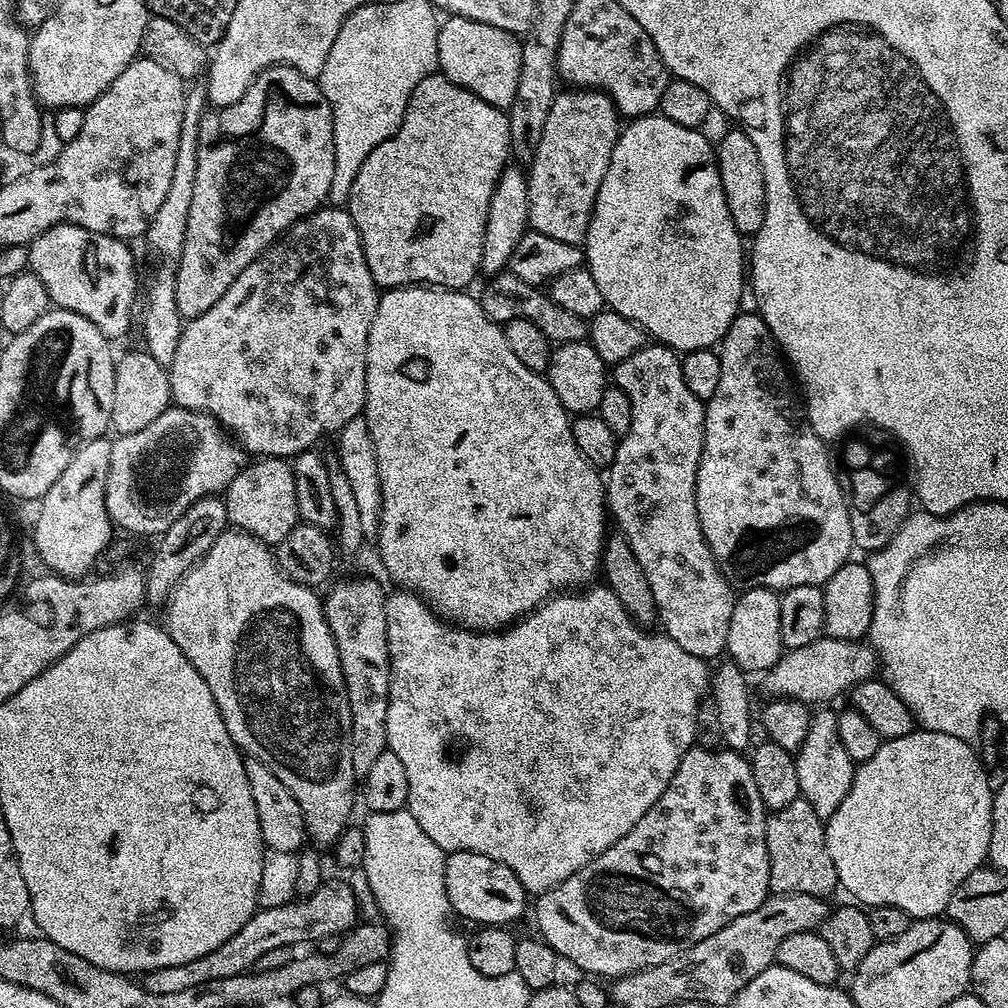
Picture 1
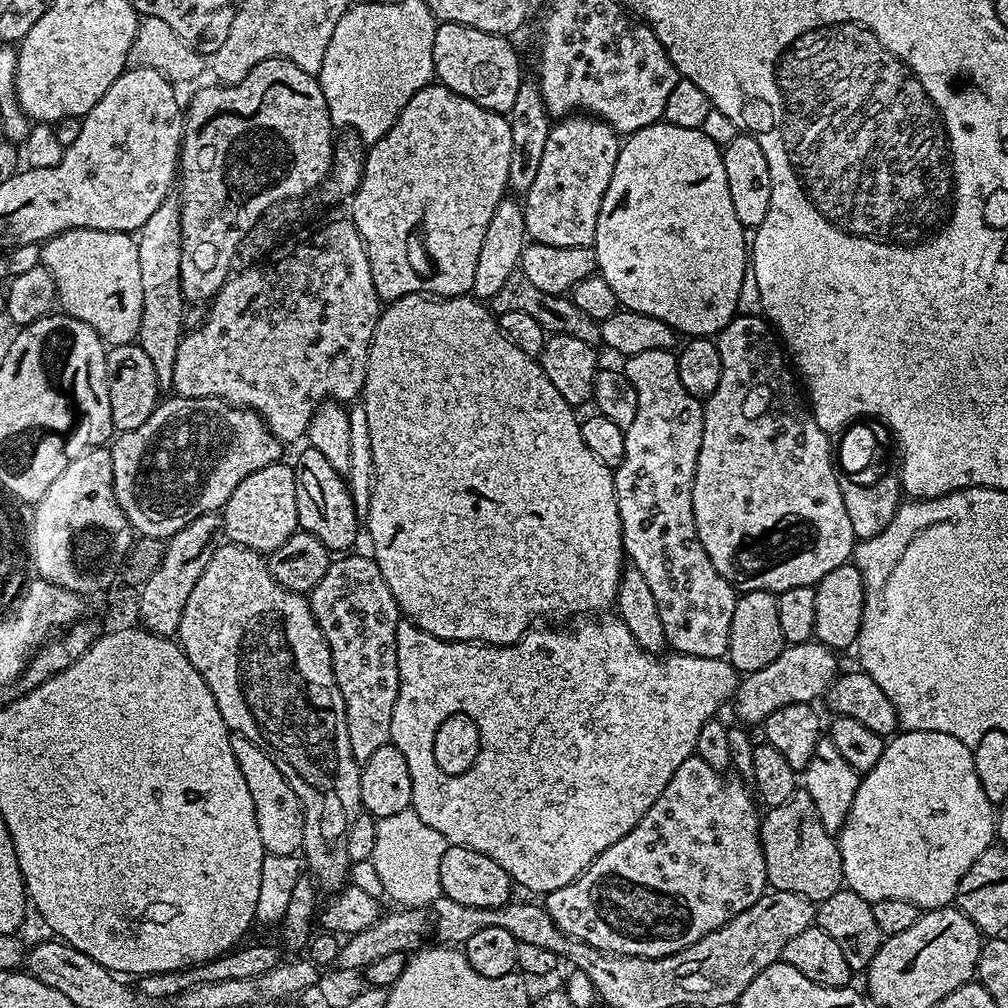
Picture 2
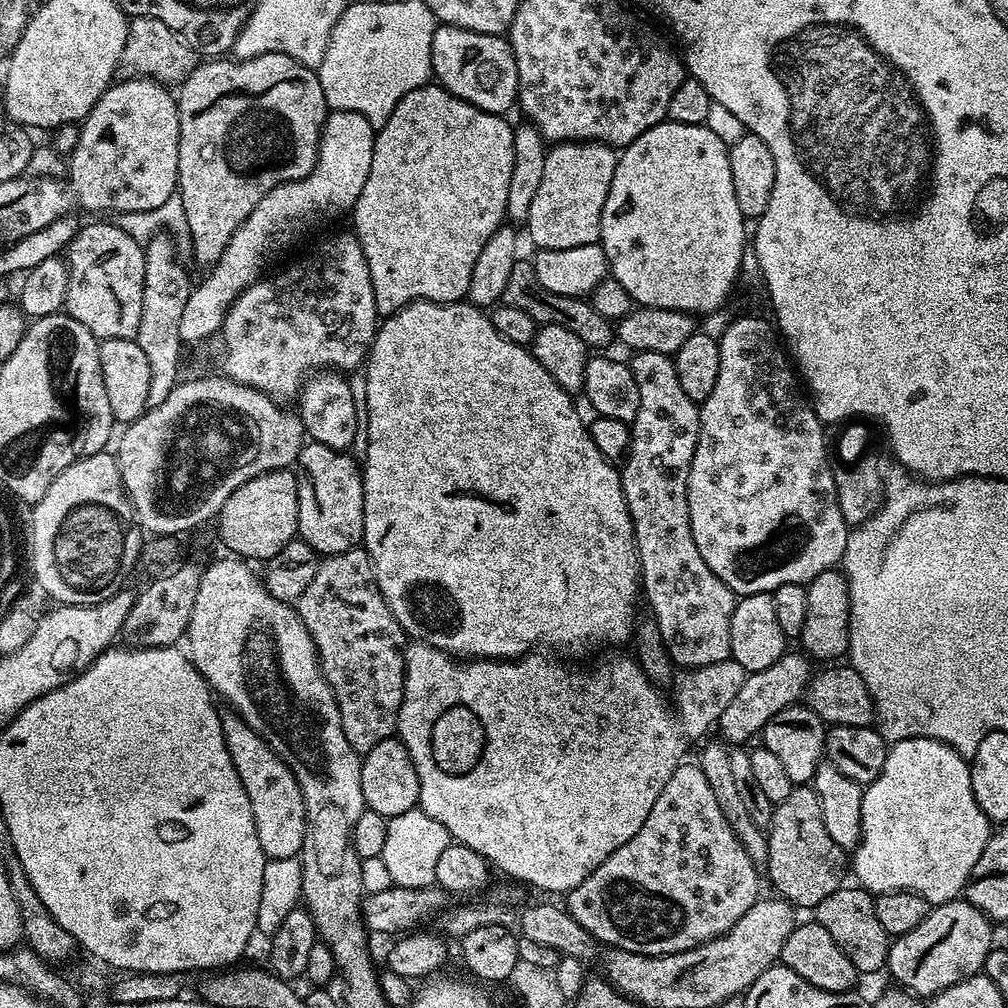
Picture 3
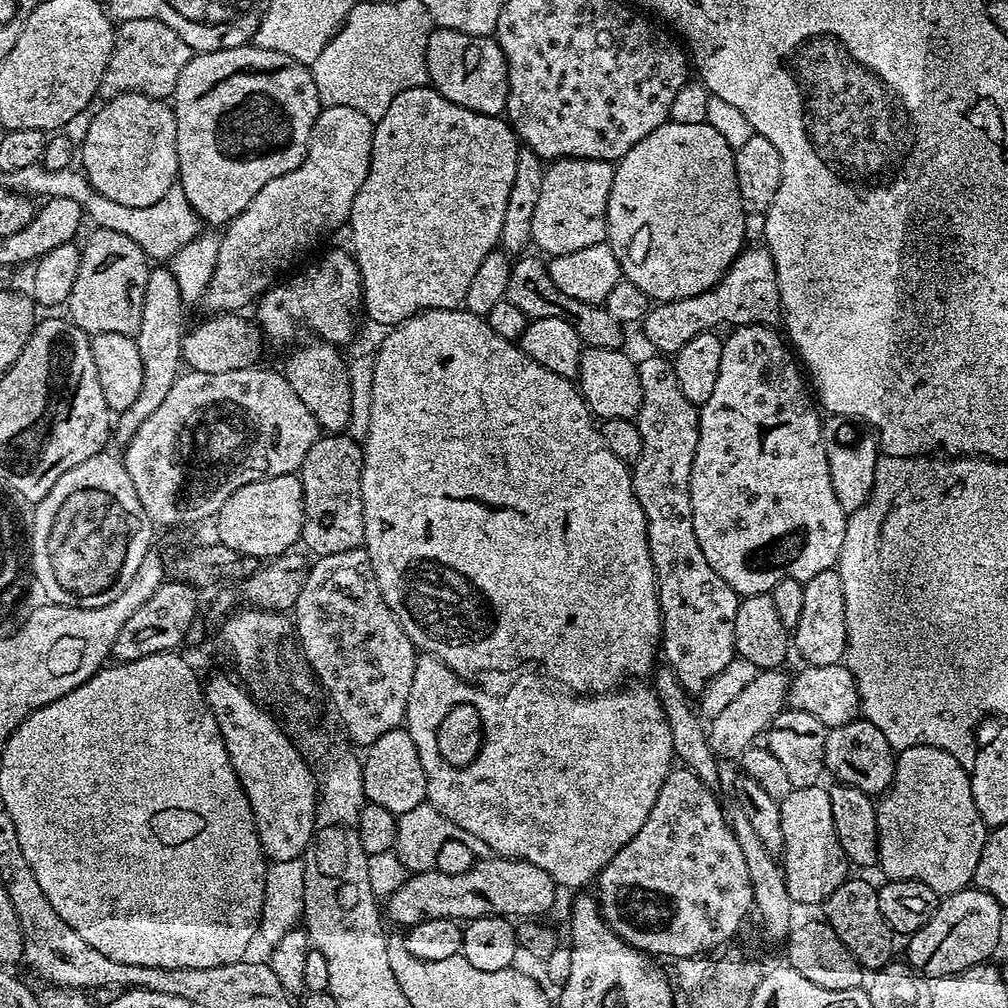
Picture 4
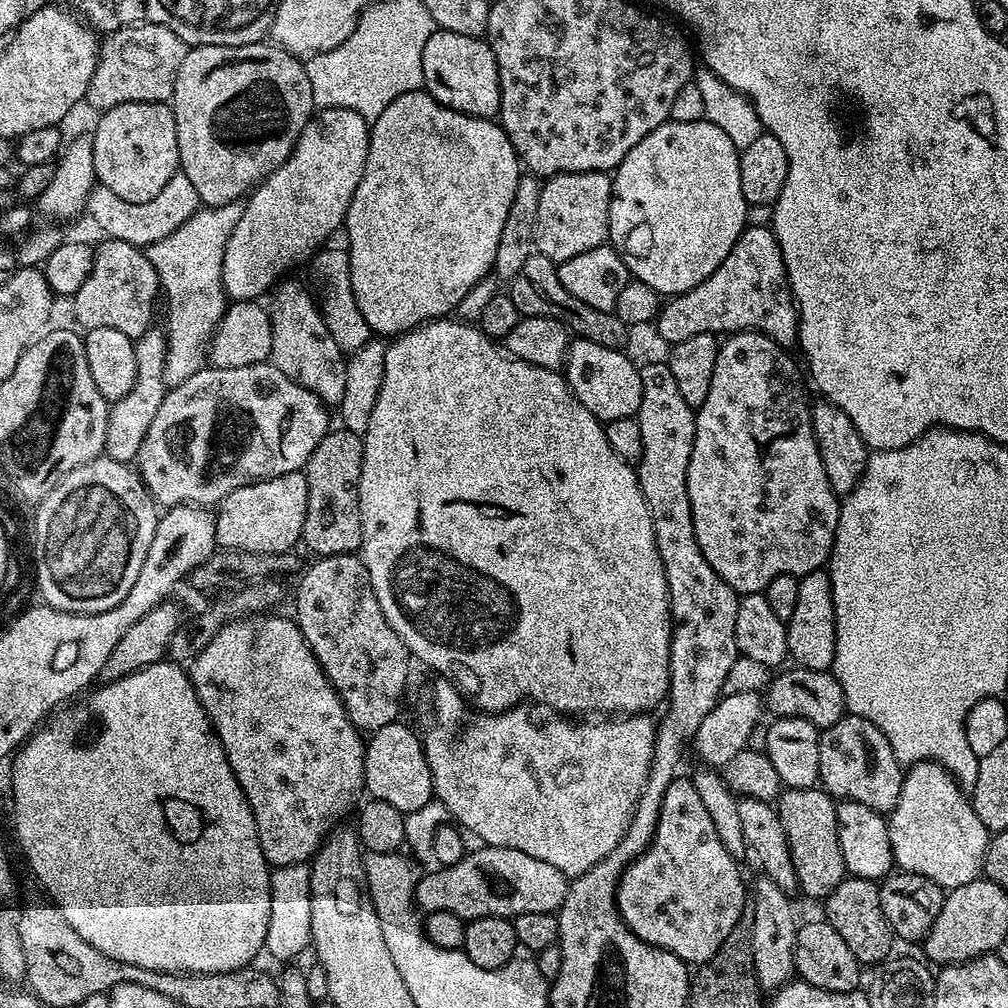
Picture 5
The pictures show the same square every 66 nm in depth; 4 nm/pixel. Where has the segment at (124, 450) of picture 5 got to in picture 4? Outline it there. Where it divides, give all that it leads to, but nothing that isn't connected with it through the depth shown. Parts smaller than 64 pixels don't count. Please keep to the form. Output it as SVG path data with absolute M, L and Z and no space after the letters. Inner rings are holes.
M153 267L146 278L146 298L142 298L142 326L138 326L134 337L138 354L142 354L142 391L138 398L134 398L134 403L115 417L114 440L120 446L127 446L134 434L138 434L138 426L142 426L142 422L162 406L166 394L170 394L170 386L174 386L177 376L181 375L180 351L186 333L184 311L186 305L171 267Z

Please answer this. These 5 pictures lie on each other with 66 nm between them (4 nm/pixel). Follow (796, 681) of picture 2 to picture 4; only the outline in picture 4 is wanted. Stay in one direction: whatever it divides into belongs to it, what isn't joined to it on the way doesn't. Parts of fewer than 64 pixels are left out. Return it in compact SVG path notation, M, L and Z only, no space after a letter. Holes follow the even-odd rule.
M760 670L757 671L754 682L738 694L738 698L733 698L727 706L722 709L722 714L711 717L710 720L710 739L714 754L721 761L739 761L740 755L748 748L757 743L756 740L767 733L768 727L772 725L772 719L779 712L785 711L788 699L789 673L784 670ZM712 724L712 728L711 728Z

